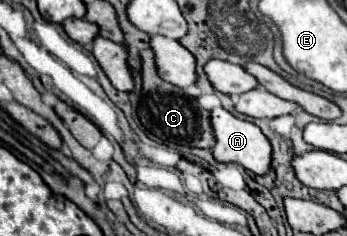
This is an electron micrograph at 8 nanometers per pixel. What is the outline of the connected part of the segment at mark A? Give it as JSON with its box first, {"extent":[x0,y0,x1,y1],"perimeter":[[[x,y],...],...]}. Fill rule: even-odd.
{"extent":[212,106,272,174],"perimeter":[[[222,106],[212,110],[212,126],[216,134],[216,146],[212,148],[212,154],[218,162],[236,162],[244,166],[252,174],[268,174],[272,168],[272,146],[270,140],[262,134],[262,130],[248,120],[240,120],[232,116],[228,110]]]}

